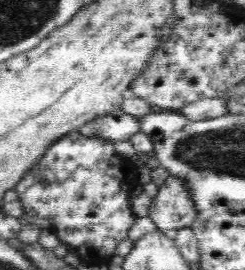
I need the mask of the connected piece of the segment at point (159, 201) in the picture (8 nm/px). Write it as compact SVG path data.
M169 176L158 186L153 201L149 201L147 215L159 230L170 233L192 226L197 212L185 191L185 184Z

